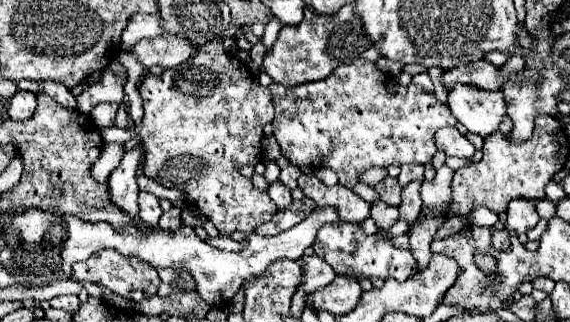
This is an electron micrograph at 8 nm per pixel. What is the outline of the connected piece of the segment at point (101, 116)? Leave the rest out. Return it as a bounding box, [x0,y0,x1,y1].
[91,103,119,127]

